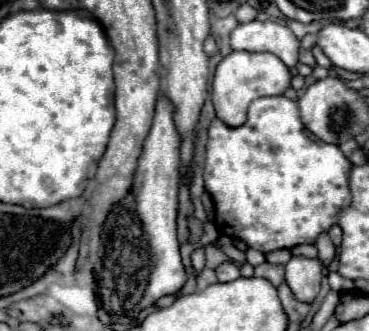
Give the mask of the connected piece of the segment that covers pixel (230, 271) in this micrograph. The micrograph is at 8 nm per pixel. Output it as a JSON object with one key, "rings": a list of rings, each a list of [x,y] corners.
{"rings":[[[222,262],[218,268],[216,268],[216,276],[218,276],[218,282],[232,282],[240,276],[240,270],[234,262]]]}

